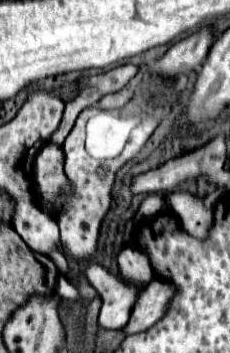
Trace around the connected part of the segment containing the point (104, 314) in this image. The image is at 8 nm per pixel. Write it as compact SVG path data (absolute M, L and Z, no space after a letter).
M88 263L82 269L82 275L90 285L100 293L102 307L98 313L100 329L122 329L128 323L134 299L142 289L126 285L118 275L108 273L96 263Z

